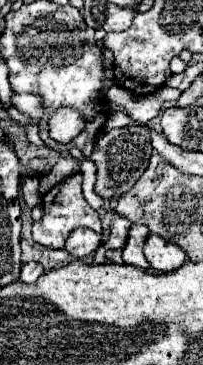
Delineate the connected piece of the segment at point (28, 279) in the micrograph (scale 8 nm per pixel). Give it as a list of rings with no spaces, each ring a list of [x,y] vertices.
[[[24,263],[22,273],[20,273],[20,283],[36,283],[36,279],[44,273],[44,267],[40,263]]]

